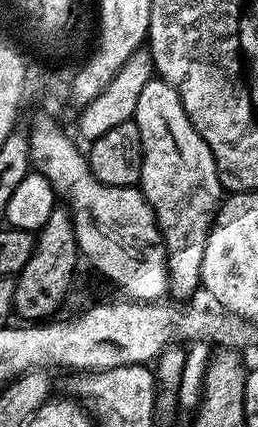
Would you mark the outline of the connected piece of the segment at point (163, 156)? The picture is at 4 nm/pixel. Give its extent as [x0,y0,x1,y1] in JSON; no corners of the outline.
[133,77,221,301]

